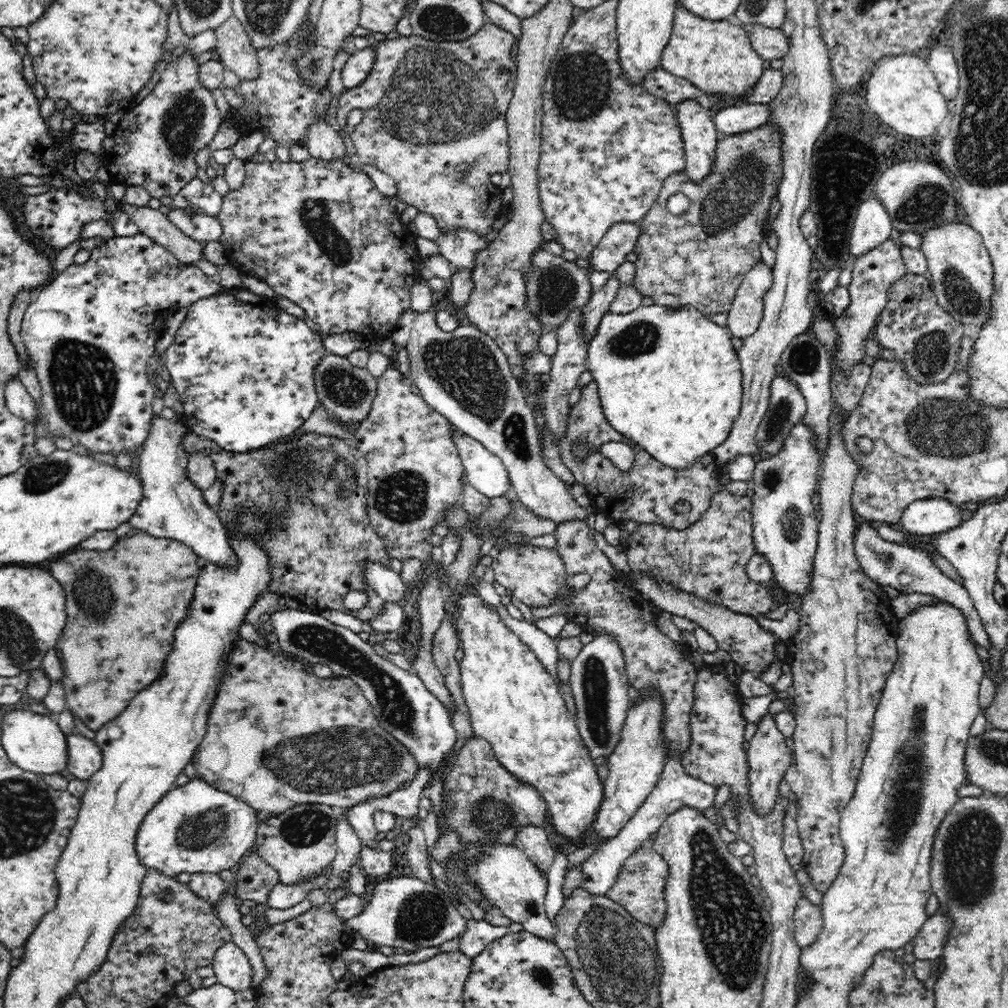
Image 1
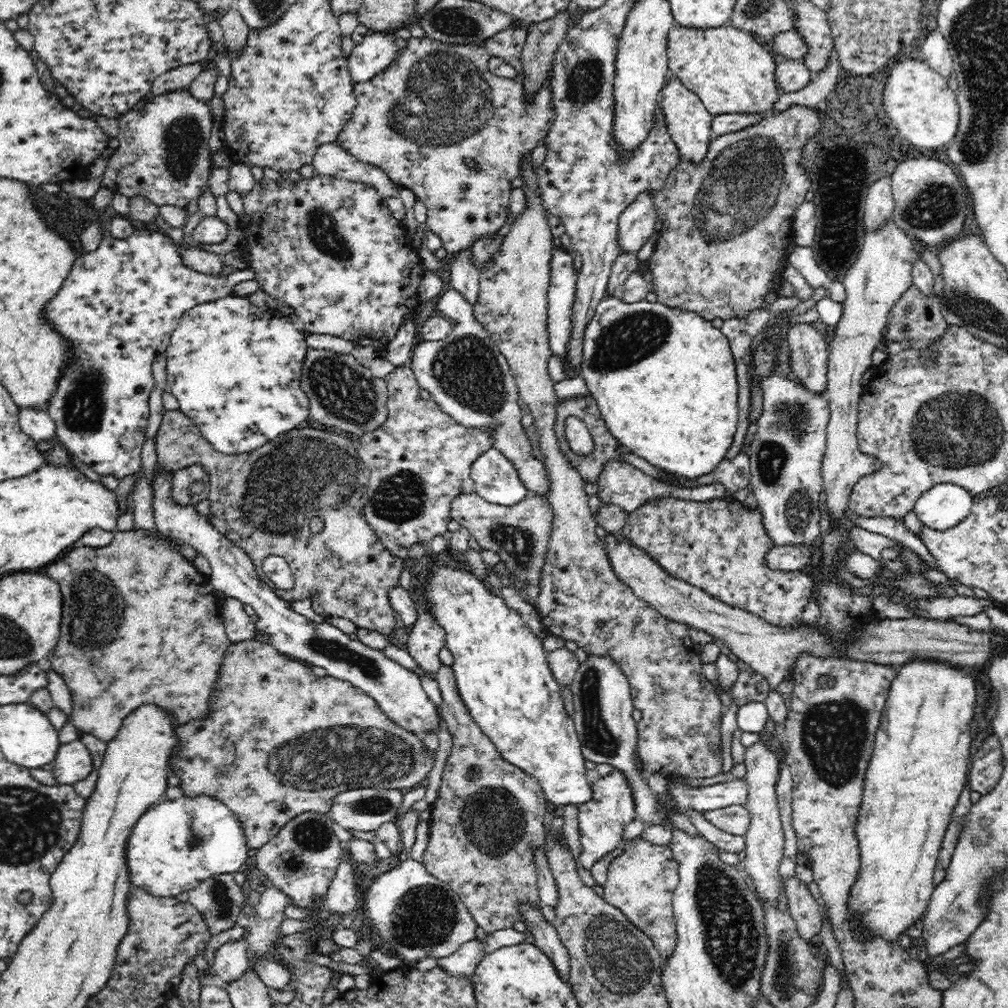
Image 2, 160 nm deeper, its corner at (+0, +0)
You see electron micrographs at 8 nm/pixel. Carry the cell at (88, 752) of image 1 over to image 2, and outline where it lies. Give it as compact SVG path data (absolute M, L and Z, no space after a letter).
M79 740L61 744L52 760L50 771L60 785L75 785L92 772L92 758L88 748Z

